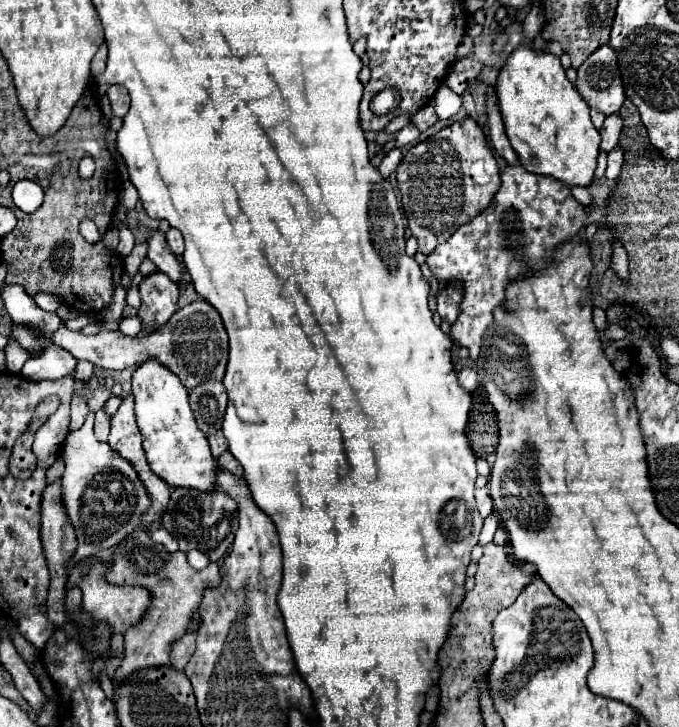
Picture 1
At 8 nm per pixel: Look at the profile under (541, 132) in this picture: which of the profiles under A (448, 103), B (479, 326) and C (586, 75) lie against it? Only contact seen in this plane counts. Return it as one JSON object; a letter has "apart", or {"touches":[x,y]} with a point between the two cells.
{"A":"apart","B":{"touches":[544,175]},"C":{"touches":[582,96]}}

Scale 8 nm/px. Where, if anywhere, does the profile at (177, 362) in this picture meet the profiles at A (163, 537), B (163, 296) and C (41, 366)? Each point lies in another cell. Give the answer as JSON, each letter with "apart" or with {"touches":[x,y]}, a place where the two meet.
{"A":"apart","B":{"touches":[168,320]},"C":{"touches":[64,349]}}

